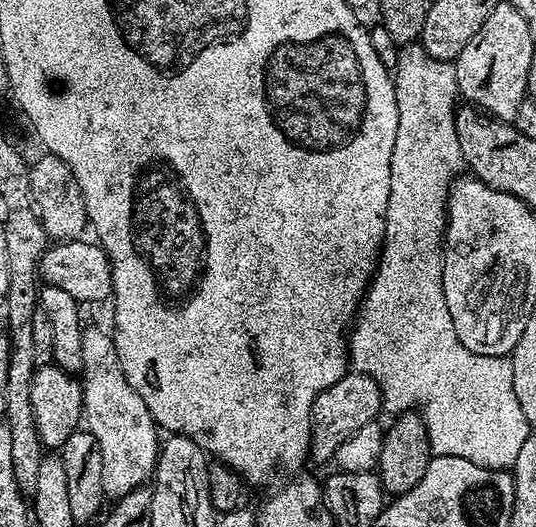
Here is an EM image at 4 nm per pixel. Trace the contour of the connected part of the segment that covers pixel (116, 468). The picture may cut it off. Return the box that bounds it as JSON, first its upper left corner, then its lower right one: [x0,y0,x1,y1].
[81,328,161,499]

